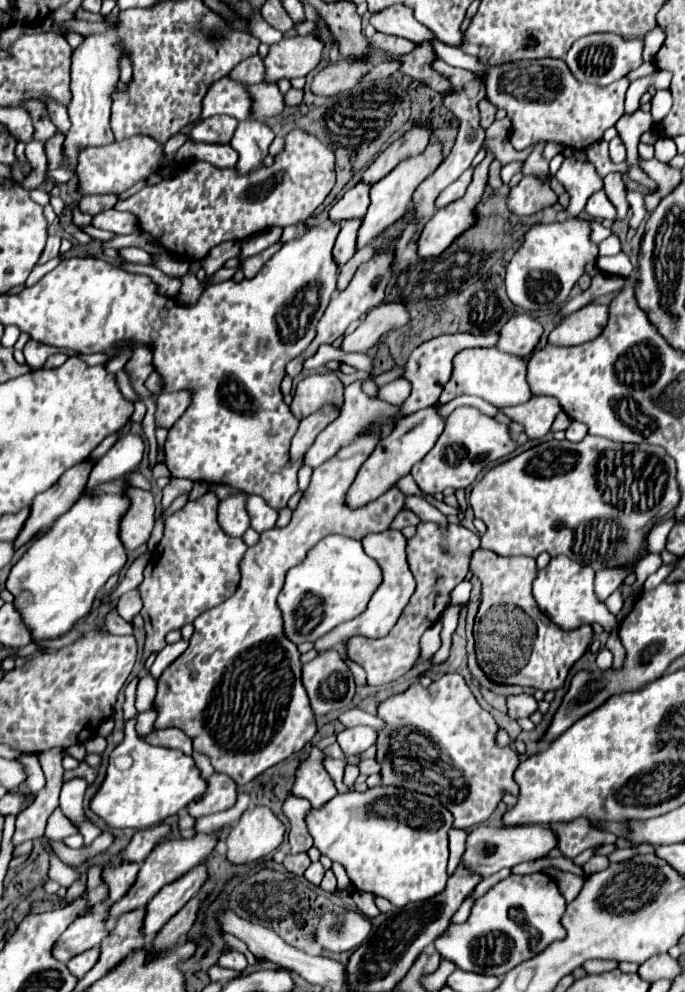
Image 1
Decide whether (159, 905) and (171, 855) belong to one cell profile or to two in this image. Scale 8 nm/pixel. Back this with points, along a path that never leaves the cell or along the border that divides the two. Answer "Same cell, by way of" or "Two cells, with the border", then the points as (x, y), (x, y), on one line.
Two cells, with the border (145, 908), (147, 903), (163, 887), (173, 883), (174, 880), (180, 879), (193, 867), (202, 864)

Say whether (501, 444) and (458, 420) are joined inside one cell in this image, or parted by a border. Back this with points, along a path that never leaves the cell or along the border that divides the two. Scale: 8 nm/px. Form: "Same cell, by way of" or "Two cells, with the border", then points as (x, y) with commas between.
Same cell, by way of (477, 435)

